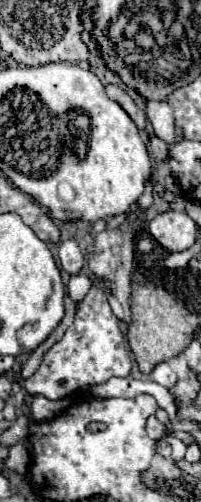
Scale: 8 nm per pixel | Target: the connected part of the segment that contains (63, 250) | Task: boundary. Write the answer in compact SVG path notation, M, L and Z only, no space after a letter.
M63 241L59 247L59 259L61 259L61 267L71 273L77 275L83 269L83 253L79 249L79 245L75 241Z

